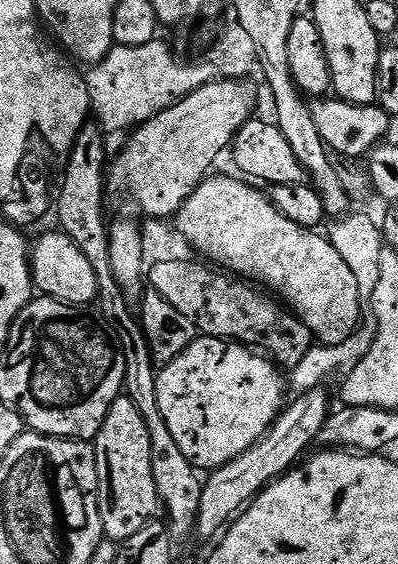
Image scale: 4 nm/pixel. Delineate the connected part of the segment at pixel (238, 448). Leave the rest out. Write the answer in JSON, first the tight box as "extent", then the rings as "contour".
{"extent":[157,337,284,473],"contour":[[[197,337],[157,375],[157,405],[181,453],[203,473],[241,457],[266,435],[284,406],[280,368],[252,348],[225,339]]]}

